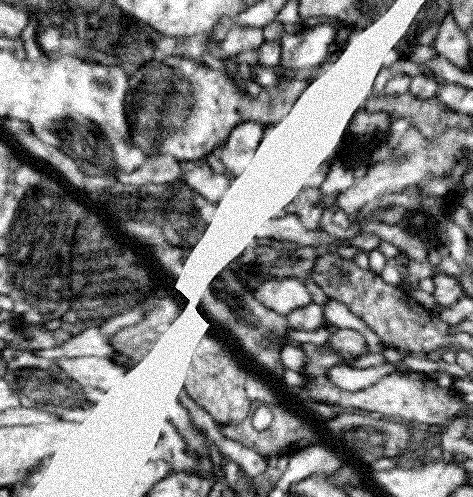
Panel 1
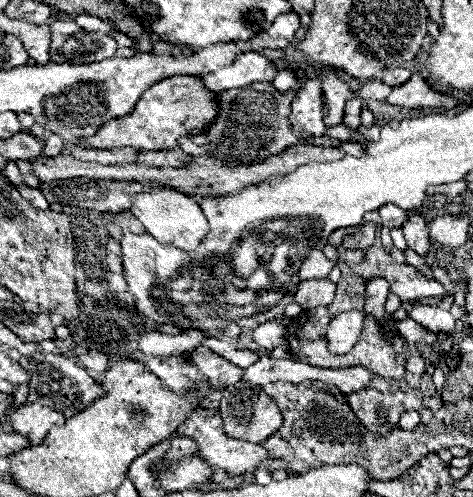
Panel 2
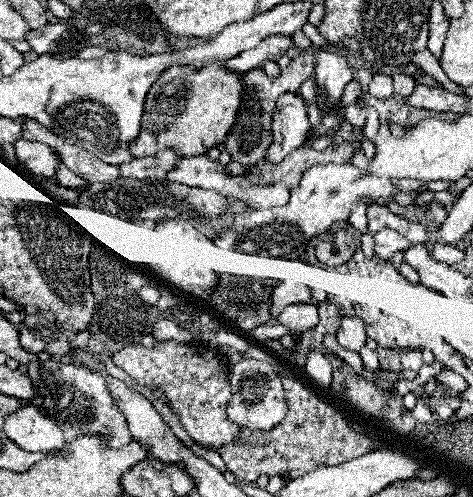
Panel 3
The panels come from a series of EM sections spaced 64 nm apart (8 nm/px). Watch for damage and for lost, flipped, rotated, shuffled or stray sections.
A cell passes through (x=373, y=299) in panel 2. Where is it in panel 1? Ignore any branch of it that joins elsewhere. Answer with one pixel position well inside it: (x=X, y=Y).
(x=349, y=340)

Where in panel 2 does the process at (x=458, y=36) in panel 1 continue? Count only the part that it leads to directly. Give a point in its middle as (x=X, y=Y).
(x=433, y=0)

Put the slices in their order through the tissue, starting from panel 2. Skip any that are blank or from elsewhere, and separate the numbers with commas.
2, 3, 1

